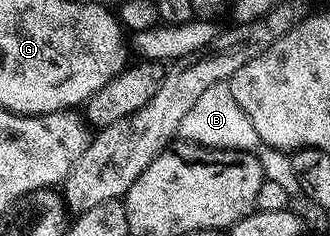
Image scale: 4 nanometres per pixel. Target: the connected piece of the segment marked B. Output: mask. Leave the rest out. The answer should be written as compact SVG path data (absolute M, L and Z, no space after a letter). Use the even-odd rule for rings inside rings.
M230 82L214 83L193 101L193 109L185 113L179 126L179 135L188 143L198 143L201 147L213 147L220 151L250 151L257 161L261 161L263 178L273 181L285 188L289 197L300 194L297 185L297 173L293 173L291 155L286 151L279 151L276 147L264 147L257 137L257 129L253 129L253 121L245 117L245 109L233 101Z

